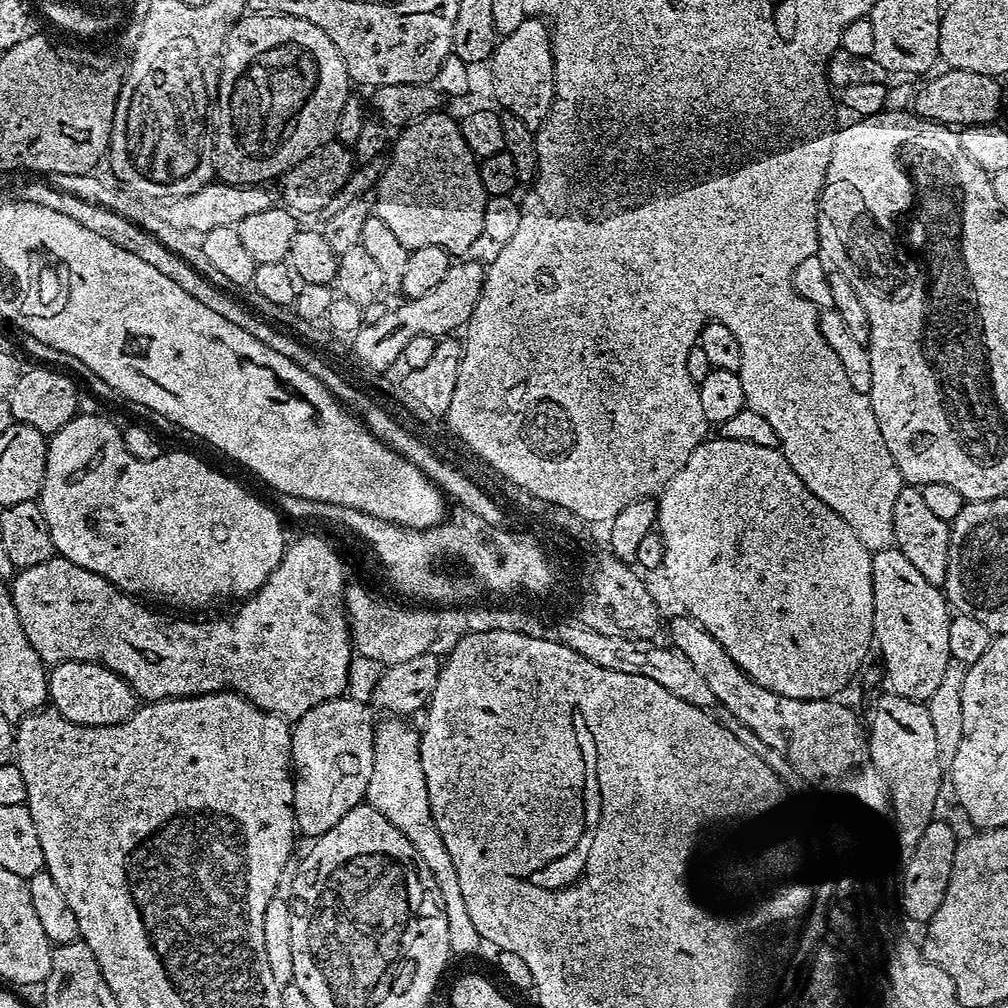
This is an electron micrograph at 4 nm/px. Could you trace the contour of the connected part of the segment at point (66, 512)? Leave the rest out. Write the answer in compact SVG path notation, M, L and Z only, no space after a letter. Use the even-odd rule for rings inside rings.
M77 414L73 420L66 422L66 426L62 426L62 430L51 433L48 440L44 485L40 491L38 503L42 514L46 514L46 526L50 526L53 549L59 555L74 562L74 566L82 566L82 570L90 570L106 578L114 587L122 589L129 596L147 598L149 601L161 600L162 603L173 604L176 608L204 608L207 604L214 603L219 596L233 596L236 602L253 596L270 578L270 574L274 574L278 562L282 562L282 554L286 547L284 528L280 525L282 516L272 504L273 509L270 505L263 504L258 497L251 496L238 481L215 472L206 461L199 460L188 452L165 451L153 460L134 458L134 454L126 450L123 431L119 427L116 429L104 416Z

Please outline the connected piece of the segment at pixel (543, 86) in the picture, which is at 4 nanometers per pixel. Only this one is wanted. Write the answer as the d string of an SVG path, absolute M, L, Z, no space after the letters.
M529 18L514 30L514 34L501 36L496 41L490 61L492 67L492 96L503 111L514 114L527 128L538 129L546 122L556 93L552 33L542 20Z

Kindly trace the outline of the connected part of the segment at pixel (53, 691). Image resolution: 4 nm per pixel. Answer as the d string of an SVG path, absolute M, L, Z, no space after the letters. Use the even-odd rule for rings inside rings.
M67 660L51 665L48 672L48 698L62 718L82 726L114 726L131 718L138 697L130 685L112 670L94 662Z

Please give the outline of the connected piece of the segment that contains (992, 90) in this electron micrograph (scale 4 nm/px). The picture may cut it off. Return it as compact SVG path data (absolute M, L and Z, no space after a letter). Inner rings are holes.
M949 68L946 74L938 74L926 82L917 89L912 107L917 116L955 128L995 123L999 119L997 116L1002 108L1002 92L1001 81L997 77Z

